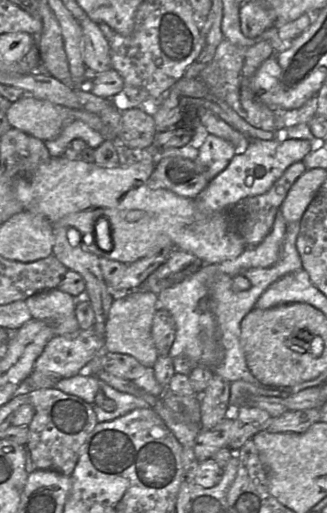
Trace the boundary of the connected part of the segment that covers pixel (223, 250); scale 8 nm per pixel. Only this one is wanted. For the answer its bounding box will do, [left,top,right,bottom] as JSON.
[16,149,245,264]

